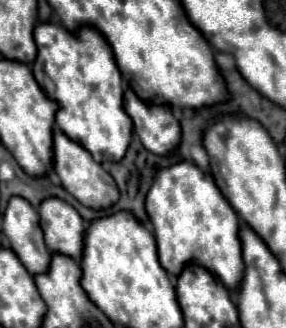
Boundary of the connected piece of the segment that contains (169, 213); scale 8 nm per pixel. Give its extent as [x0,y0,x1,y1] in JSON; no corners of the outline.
[146,161,242,289]

